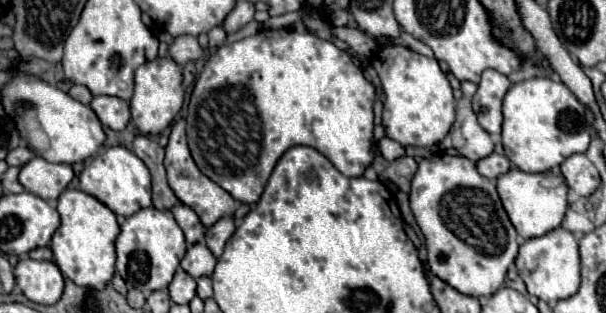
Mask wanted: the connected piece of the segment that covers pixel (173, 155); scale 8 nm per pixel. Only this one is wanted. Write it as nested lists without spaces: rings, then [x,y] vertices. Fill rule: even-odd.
[[[179,119],[171,129],[169,145],[165,147],[165,169],[167,169],[169,185],[175,191],[175,195],[181,199],[183,205],[191,207],[201,217],[205,227],[211,227],[217,219],[221,219],[225,215],[233,215],[235,199],[227,191],[217,187],[217,183],[213,183],[211,179],[205,179],[205,175],[201,175],[201,171],[195,165],[191,153],[189,153],[189,147],[187,147],[185,119]]]

